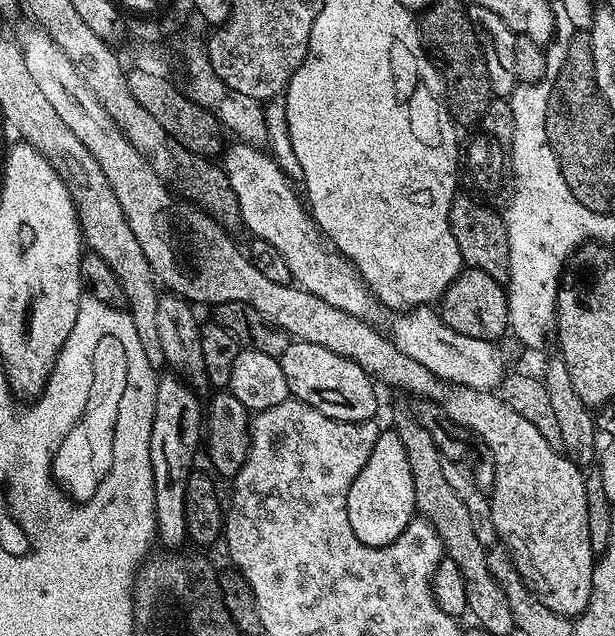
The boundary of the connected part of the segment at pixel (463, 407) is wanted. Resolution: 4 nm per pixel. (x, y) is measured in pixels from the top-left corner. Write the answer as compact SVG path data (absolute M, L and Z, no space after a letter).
M37 25L29 26L24 33L16 37L19 47L22 48L28 73L32 73L40 93L44 93L44 98L52 104L52 109L56 109L56 114L64 121L64 125L68 125L68 129L72 129L72 133L76 133L76 137L84 141L88 153L92 153L100 169L104 169L104 177L108 177L108 185L112 185L112 193L116 193L116 201L120 201L120 209L124 209L124 217L128 217L128 225L132 225L132 233L136 241L140 241L140 249L144 249L144 257L148 257L148 265L154 271L157 282L167 292L179 295L194 305L252 305L252 309L256 309L260 317L289 333L291 340L324 345L324 349L332 349L332 353L360 365L360 369L364 369L366 374L379 384L403 387L404 390L411 391L414 397L434 400L444 413L448 413L452 421L466 427L471 435L484 440L494 454L496 481L493 489L488 492L492 525L496 525L501 546L509 551L511 559L514 560L514 568L522 574L522 582L540 602L552 609L552 613L567 617L581 615L592 597L592 573L596 562L596 552L588 541L588 501L583 468L577 467L562 451L552 449L552 445L548 445L548 441L540 437L536 425L524 421L524 417L520 417L516 409L512 409L502 400L501 394L494 391L471 391L438 379L432 372L424 370L416 361L412 361L412 357L405 355L385 334L382 336L380 332L369 327L369 322L344 313L344 309L336 309L336 305L328 305L328 301L308 293L300 286L268 281L268 277L264 277L264 273L256 269L254 260L234 244L234 239L230 236L233 234L228 233L227 228L217 223L202 208L195 207L193 203L175 195L169 186L162 182L146 156L136 150L132 141L128 141L128 137L120 129L120 125L112 121L104 105L100 105L96 93L88 89L87 76L74 68L71 59L52 41L51 35Z

